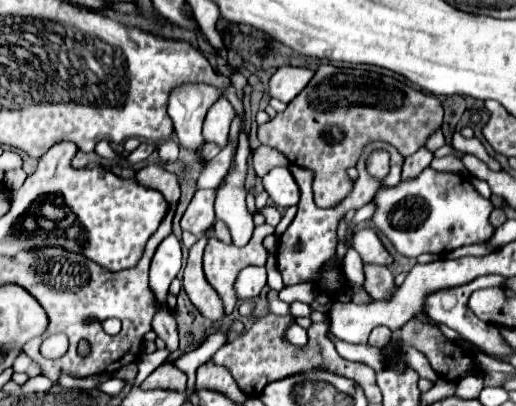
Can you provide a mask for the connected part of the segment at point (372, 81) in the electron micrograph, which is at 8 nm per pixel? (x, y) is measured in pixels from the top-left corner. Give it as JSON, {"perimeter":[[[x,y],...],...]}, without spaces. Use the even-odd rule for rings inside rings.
{"perimeter":[[[325,64],[283,112],[257,128],[257,138],[285,154],[291,164],[311,170],[315,174],[315,204],[331,208],[349,196],[353,180],[347,170],[359,162],[367,144],[387,142],[407,158],[425,146],[427,138],[441,128],[441,122],[443,104],[437,96],[401,84],[391,76]]]}

